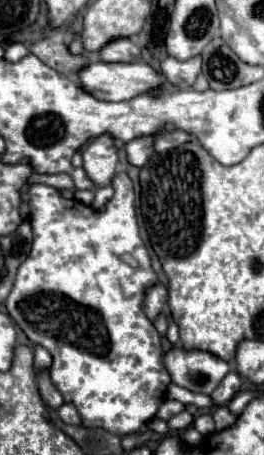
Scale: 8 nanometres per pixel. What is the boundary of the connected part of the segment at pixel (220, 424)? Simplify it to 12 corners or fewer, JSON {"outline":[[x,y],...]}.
{"outline":[[223,405],[215,409],[213,421],[221,429],[231,427],[237,415]]}

